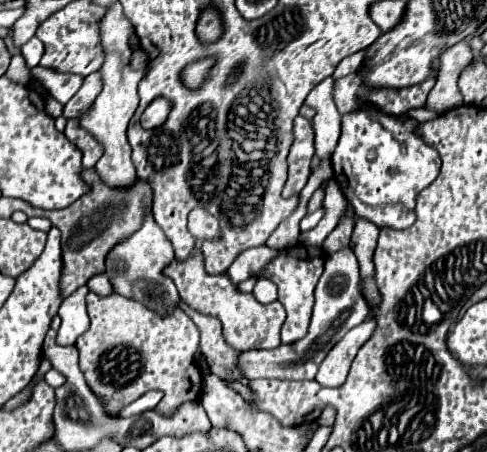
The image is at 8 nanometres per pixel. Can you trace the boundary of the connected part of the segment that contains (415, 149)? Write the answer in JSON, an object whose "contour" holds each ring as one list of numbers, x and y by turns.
{"contour":[[353,111,343,115,343,133,341,139,333,151,331,165,333,165,333,177,341,191,345,193,347,201,353,205,355,215,359,219,367,219,375,223,379,229,389,227,389,229,407,229,415,223,413,207,417,195,433,183,433,179,439,175,441,159,433,147,429,147,415,131,419,127,417,119,395,119,377,111]]}

